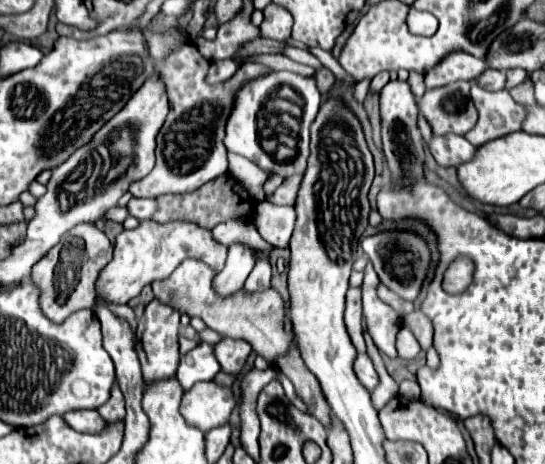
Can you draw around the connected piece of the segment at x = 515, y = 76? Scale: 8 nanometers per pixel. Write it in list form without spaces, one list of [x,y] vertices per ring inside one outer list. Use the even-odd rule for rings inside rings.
[[[514,68],[514,70],[508,70],[508,88],[514,88],[518,84],[522,84],[526,78],[528,78],[528,72],[522,70],[522,68]]]

